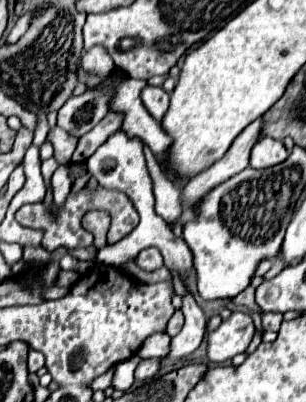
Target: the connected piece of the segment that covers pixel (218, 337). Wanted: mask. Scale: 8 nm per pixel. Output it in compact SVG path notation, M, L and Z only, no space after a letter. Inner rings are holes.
M235 312L221 326L207 336L207 354L209 360L215 364L231 360L235 354L247 350L251 338L255 334L253 318L245 312Z

